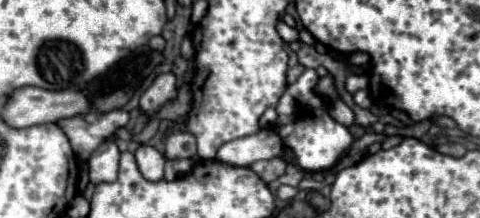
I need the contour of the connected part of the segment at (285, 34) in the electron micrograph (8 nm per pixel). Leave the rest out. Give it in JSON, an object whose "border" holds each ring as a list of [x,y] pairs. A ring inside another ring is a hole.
{"border":[[[278,21],[278,33],[284,41],[298,41],[300,39],[300,31],[288,27],[284,21]]]}

